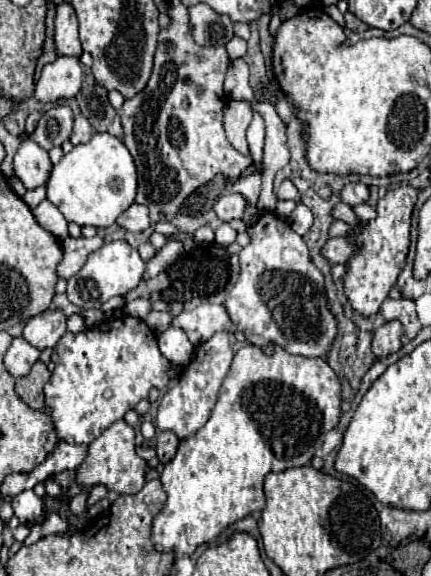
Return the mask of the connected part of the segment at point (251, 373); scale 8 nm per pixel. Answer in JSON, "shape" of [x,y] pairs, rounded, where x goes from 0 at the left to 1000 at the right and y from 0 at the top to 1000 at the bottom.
{"shape":[[[568,599],[559,602],[545,620],[541,620],[541,630],[536,630],[536,641],[508,675],[508,693],[499,700],[499,710],[485,724],[485,731],[476,734],[476,741],[466,741],[452,755],[434,759],[429,766],[415,769],[411,776],[411,790],[383,804],[383,814],[374,821],[374,839],[378,839],[378,849],[387,856],[387,873],[383,880],[374,884],[374,891],[360,898],[355,905],[355,946],[364,957],[401,957],[406,967],[439,967],[462,946],[471,943],[485,943],[494,939],[517,918],[531,915],[531,908],[545,908],[592,887],[606,887],[615,880],[615,856],[610,856],[610,835],[615,835],[615,825],[629,821],[629,818],[661,818],[661,814],[675,814],[675,811],[698,811],[708,804],[722,800],[722,793],[731,790],[735,780],[745,780],[749,773],[749,762],[754,755],[782,741],[787,734],[787,724],[791,724],[791,665],[787,665],[787,655],[777,651],[777,644],[759,634],[759,627],[749,620],[703,620],[703,616],[675,616],[666,613],[657,602],[643,602],[643,599],[629,599],[633,609],[629,613],[615,613],[601,599]]]}

